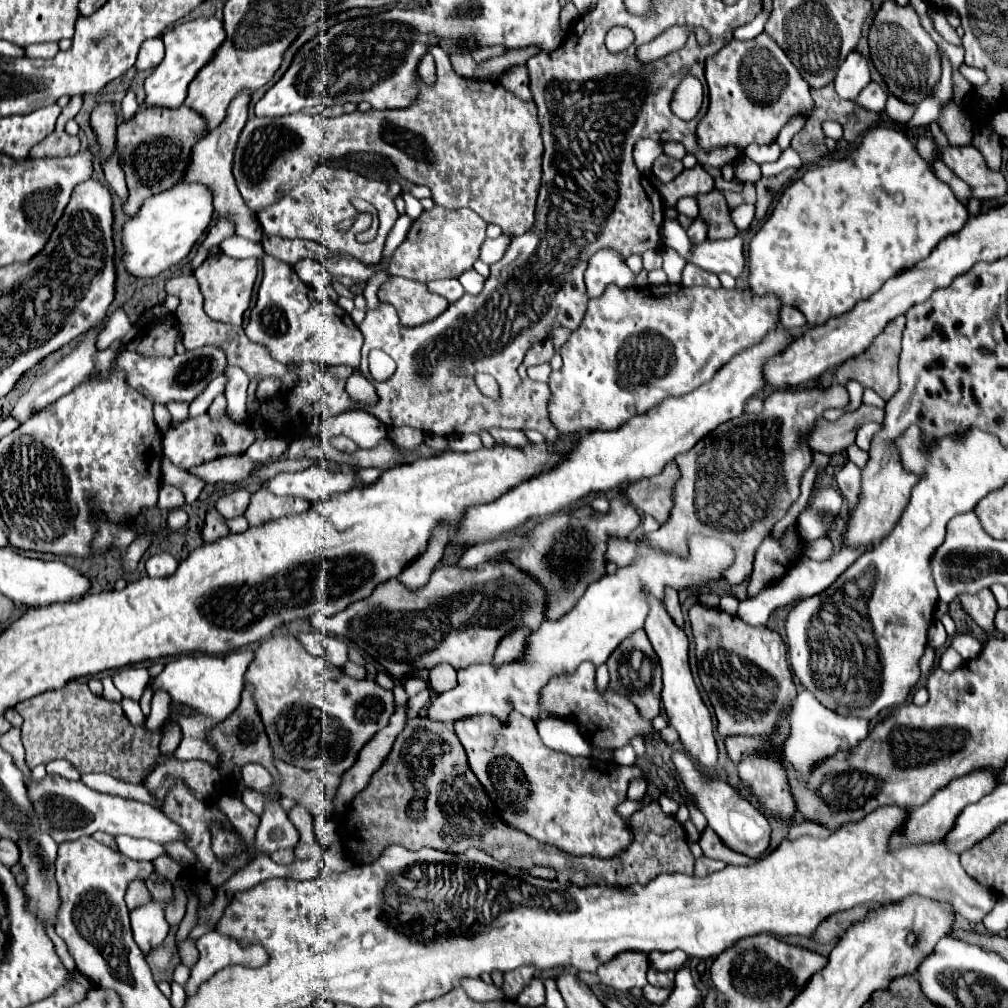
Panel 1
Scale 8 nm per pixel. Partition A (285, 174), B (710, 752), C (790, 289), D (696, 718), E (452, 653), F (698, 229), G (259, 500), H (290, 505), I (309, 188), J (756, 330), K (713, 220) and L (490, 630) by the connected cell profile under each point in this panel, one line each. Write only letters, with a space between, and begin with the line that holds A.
A
B D
C
E L
F
G H
I
J
K

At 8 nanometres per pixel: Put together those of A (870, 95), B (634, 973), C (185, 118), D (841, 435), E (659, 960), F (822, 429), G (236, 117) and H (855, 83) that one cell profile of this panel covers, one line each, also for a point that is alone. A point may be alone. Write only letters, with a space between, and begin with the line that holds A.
A
B
C
D F
E
G
H

